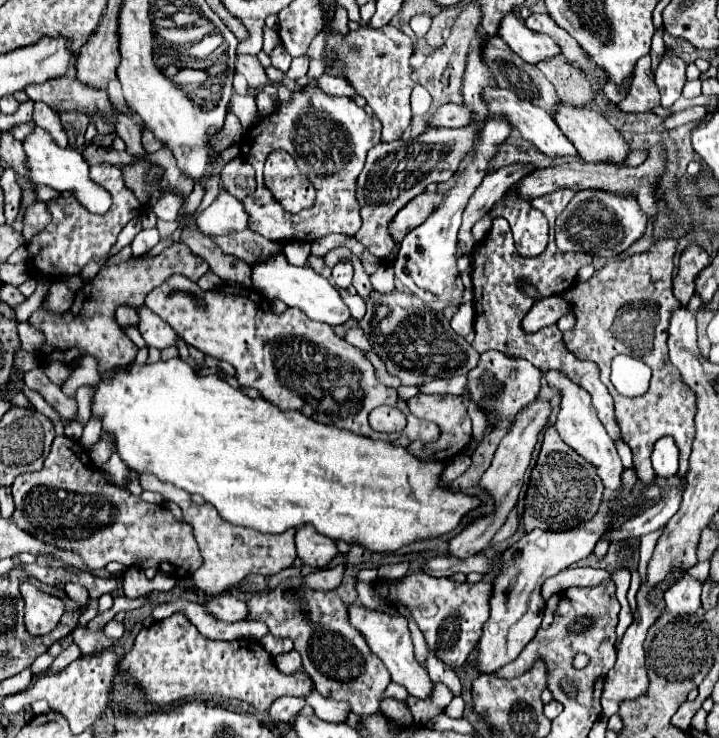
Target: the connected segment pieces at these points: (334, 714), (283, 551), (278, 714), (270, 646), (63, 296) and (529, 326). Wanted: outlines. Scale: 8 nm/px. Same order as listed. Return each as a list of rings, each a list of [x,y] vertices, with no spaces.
[[[313,690],[313,696],[307,696],[307,704],[313,706],[315,714],[327,722],[345,722],[347,714],[349,714],[349,708],[345,708],[345,704],[325,700],[323,696],[317,696],[315,690]]]
[[[145,474],[139,476],[139,484],[143,490],[153,490],[153,492],[159,492],[163,498],[173,500],[183,510],[183,520],[193,526],[195,538],[203,556],[203,564],[199,570],[193,572],[191,582],[205,594],[223,594],[231,590],[237,582],[241,582],[247,574],[273,576],[289,568],[297,556],[295,542],[293,542],[295,528],[289,528],[277,536],[253,532],[249,528],[237,528],[229,524],[227,520],[221,520],[221,516],[211,504],[201,504],[201,506],[193,504],[191,496],[173,484],[161,484],[161,480],[157,480],[155,476],[145,476]]]
[[[281,696],[277,698],[271,708],[269,708],[269,716],[275,722],[289,722],[295,714],[301,712],[301,708],[305,706],[305,698],[293,698],[293,696]]]
[[[267,634],[263,638],[263,646],[271,656],[275,656],[279,652],[289,652],[293,648],[293,642],[289,638],[275,638],[273,634]]]
[[[54,281],[51,284],[44,306],[53,314],[63,314],[73,304],[73,292],[61,281]]]
[[[549,296],[533,304],[529,314],[525,316],[525,330],[541,330],[545,326],[557,324],[557,320],[565,314],[571,314],[573,306],[561,296]]]

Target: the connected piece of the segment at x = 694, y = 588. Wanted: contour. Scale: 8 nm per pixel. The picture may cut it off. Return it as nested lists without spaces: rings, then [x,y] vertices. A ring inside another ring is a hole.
[[[683,576],[675,586],[671,586],[665,592],[665,604],[667,610],[675,616],[681,614],[693,614],[701,608],[701,582],[693,580],[691,576]]]

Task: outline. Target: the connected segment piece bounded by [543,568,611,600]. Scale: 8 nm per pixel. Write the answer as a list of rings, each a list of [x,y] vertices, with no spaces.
[[[565,568],[561,574],[553,576],[553,580],[547,580],[543,584],[543,596],[545,600],[551,598],[551,594],[565,592],[571,586],[599,586],[603,582],[611,582],[611,572],[601,568]]]

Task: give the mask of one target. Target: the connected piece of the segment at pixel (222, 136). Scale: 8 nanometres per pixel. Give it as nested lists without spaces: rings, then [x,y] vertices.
[[[229,112],[225,120],[225,130],[221,130],[213,137],[211,146],[218,152],[223,152],[230,146],[241,143],[241,136],[243,136],[243,128],[239,124],[239,118],[233,112]]]

